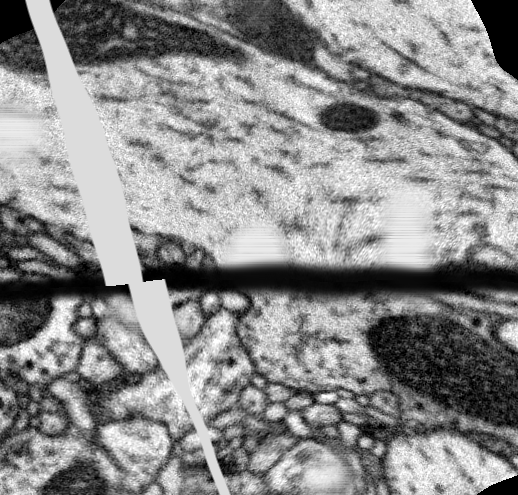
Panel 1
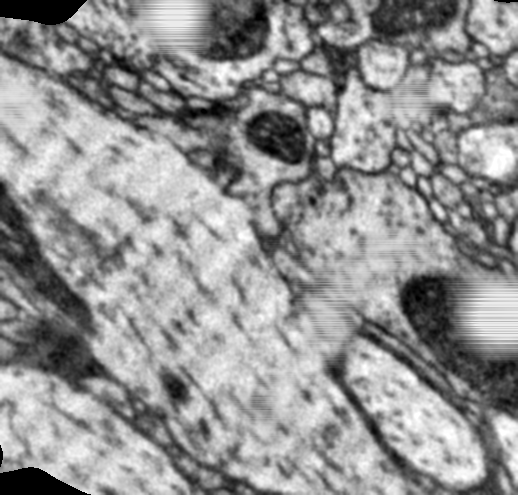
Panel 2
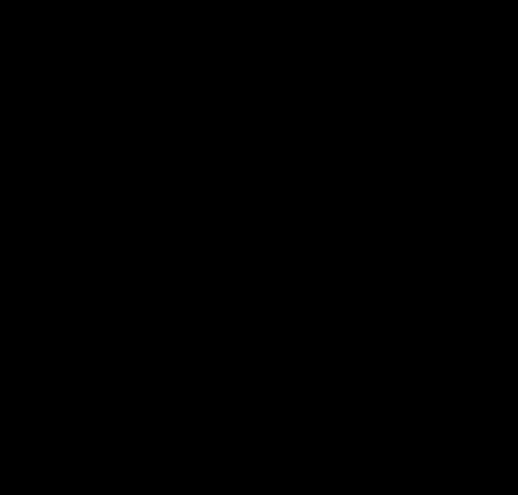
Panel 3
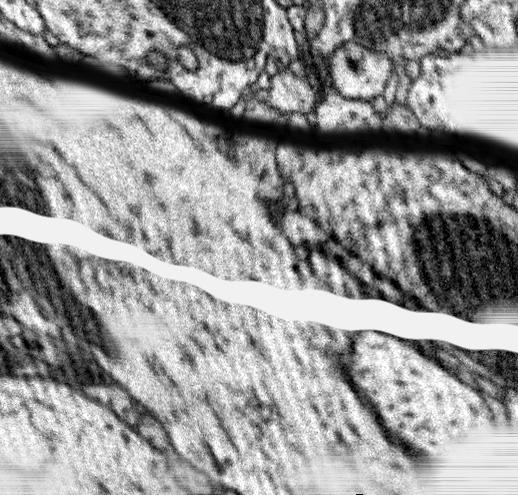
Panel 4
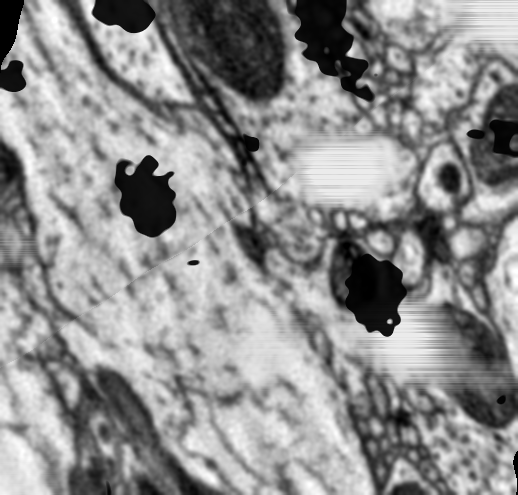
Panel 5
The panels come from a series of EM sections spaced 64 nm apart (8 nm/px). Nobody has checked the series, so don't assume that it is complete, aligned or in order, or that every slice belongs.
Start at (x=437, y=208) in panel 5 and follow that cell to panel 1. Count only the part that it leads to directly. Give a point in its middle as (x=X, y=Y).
(x=142, y=447)

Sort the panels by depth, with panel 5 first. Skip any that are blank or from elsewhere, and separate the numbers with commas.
5, 4, 2, 1

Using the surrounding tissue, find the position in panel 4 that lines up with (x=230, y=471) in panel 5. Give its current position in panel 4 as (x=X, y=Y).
(x=61, y=173)

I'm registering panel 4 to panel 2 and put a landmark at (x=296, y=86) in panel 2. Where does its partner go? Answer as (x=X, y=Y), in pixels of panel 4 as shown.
(x=283, y=94)

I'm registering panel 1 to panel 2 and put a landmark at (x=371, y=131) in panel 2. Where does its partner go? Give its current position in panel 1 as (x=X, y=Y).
(x=209, y=385)

